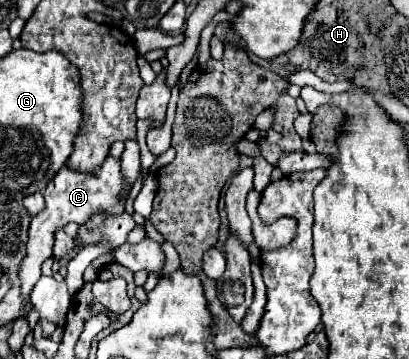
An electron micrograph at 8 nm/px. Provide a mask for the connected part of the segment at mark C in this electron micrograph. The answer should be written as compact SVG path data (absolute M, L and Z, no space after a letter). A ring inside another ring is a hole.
M107 157L97 171L83 173L75 171L69 165L63 165L55 177L45 187L45 209L37 213L37 217L31 219L29 227L29 243L27 243L27 257L21 265L19 277L21 277L21 293L27 297L33 289L33 285L41 277L41 263L51 257L55 231L63 229L67 223L83 225L91 215L95 213L107 213L107 215L121 215L125 211L125 191L129 189L129 183L121 177L121 161L117 157Z

